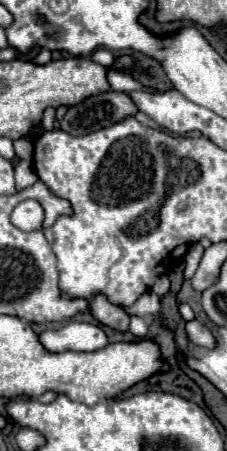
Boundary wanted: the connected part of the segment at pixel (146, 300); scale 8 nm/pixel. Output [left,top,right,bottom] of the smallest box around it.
[126,292,160,316]

